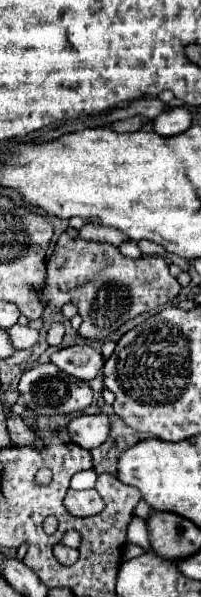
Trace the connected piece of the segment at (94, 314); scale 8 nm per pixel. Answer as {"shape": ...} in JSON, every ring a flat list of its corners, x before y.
{"shape":[[61,234,57,240,57,246,55,246,55,252,47,262,45,284,37,292,37,296,43,304,43,308,51,308,53,312,61,310,65,304,75,304,79,310,79,316,83,318,79,336,87,338,91,342,105,342,119,326,137,318,143,312,149,312,153,308,173,302,179,292,181,292,179,282,169,274,167,262,159,256,141,256,137,260,131,260,131,258,117,254,115,246,85,242,81,238,69,238,67,234]]}

